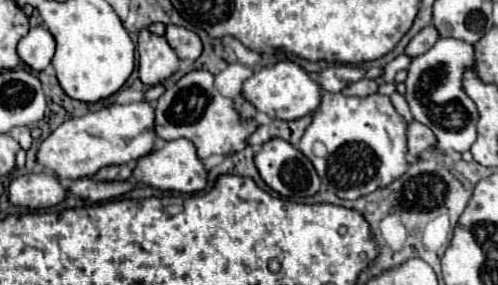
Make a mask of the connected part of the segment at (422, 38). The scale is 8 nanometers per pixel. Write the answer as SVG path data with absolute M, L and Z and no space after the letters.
M428 25L426 29L422 29L422 31L408 43L406 53L408 53L410 57L418 57L418 55L426 53L438 39L440 39L440 35L438 35L438 31L434 31L434 25Z

